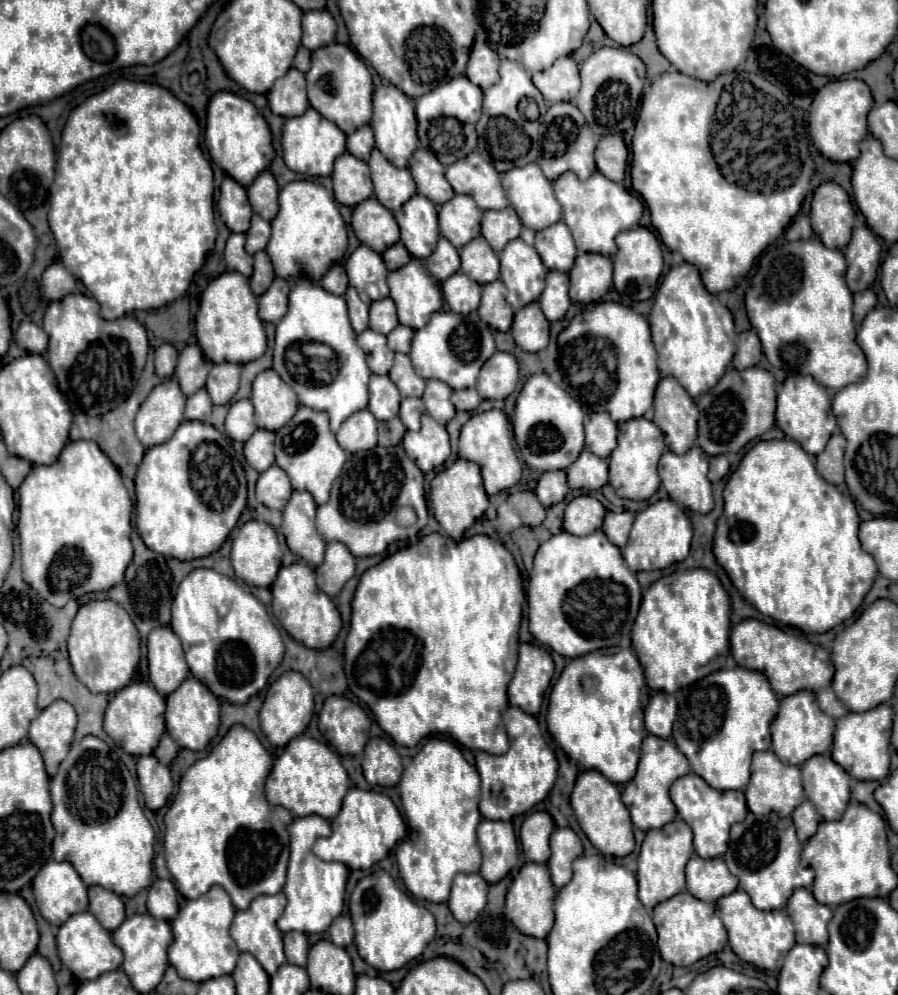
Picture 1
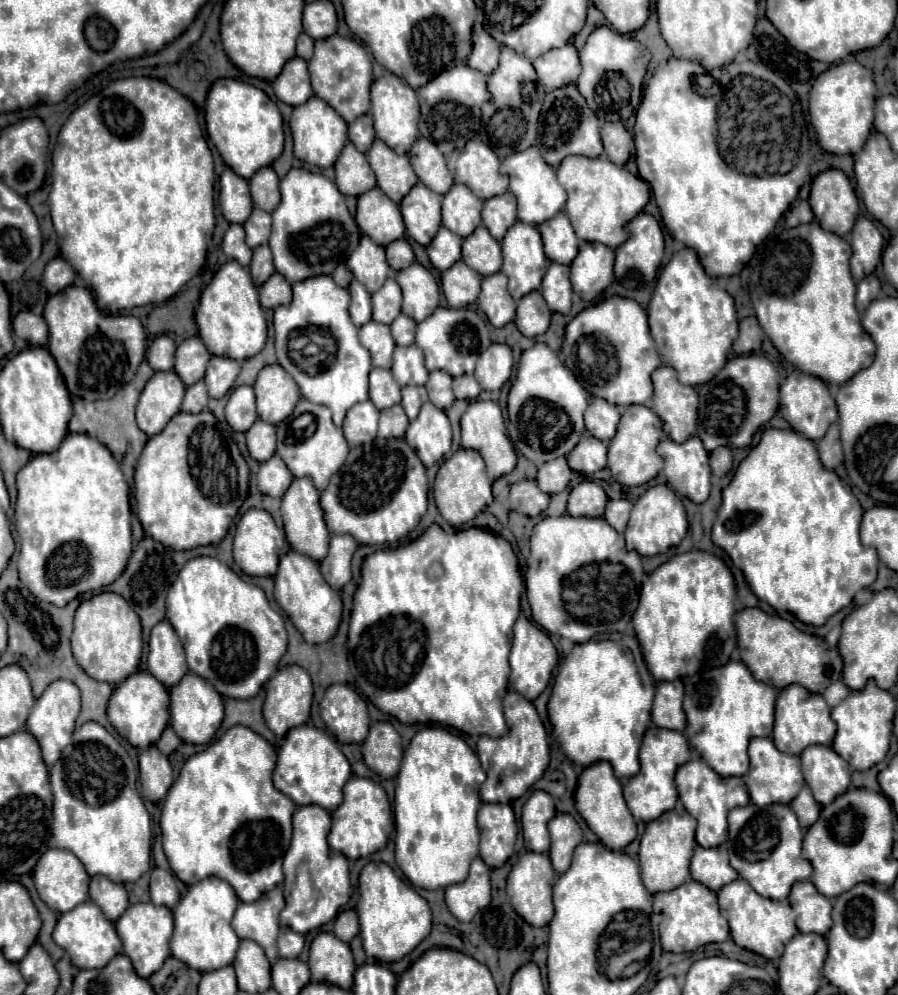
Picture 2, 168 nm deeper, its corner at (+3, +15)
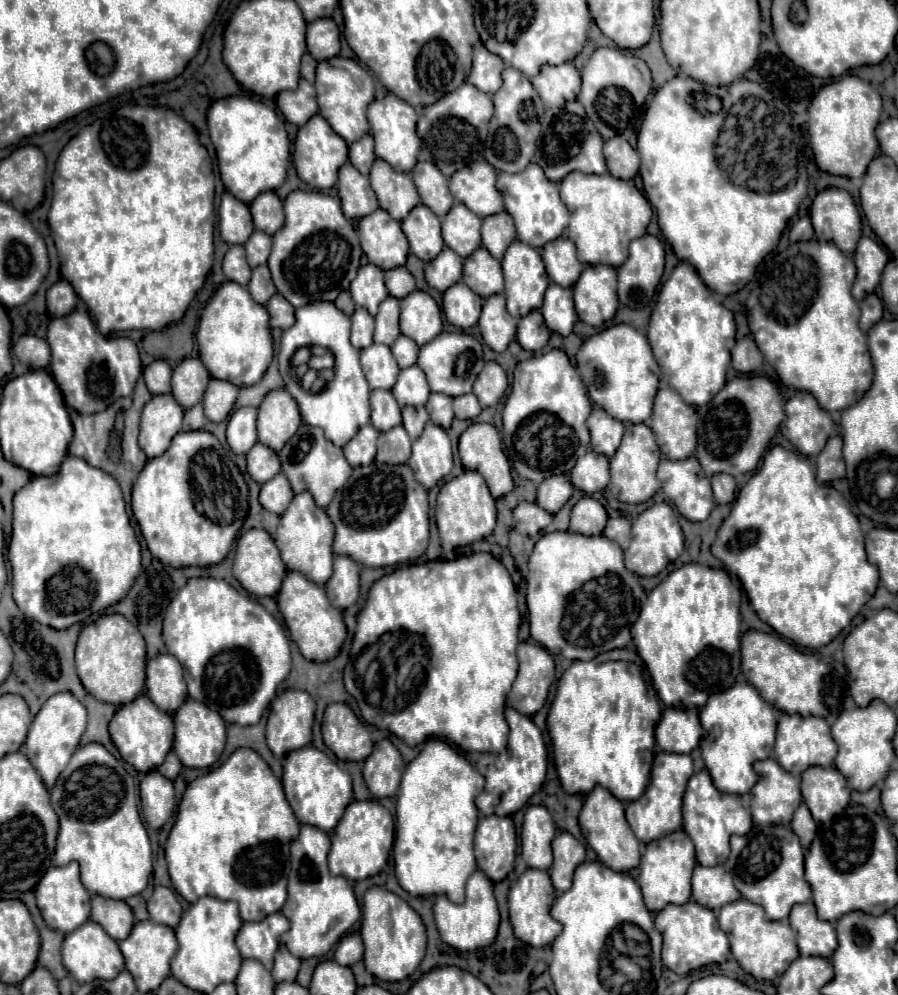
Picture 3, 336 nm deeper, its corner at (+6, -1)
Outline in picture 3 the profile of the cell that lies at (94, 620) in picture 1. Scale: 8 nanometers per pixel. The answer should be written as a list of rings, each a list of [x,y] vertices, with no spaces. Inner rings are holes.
[[[120,614],[102,616],[82,628],[76,644],[76,672],[84,688],[100,702],[122,706],[144,692],[146,644],[140,630]]]

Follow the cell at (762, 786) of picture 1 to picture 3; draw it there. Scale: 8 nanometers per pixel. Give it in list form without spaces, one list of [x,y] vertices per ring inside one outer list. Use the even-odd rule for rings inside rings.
[[[774,758],[758,760],[754,770],[762,780],[752,788],[752,818],[758,826],[784,824],[788,826],[794,810],[800,806],[800,778],[784,772]]]

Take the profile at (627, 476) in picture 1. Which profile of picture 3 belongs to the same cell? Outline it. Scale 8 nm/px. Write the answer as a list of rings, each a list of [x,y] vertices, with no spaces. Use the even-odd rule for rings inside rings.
[[[632,424],[628,426],[628,430],[624,432],[624,440],[620,444],[620,448],[616,450],[616,456],[610,460],[610,492],[620,500],[620,502],[628,502],[628,504],[640,504],[650,500],[658,488],[660,482],[656,478],[656,468],[660,462],[660,448],[654,440],[652,430],[646,424]]]

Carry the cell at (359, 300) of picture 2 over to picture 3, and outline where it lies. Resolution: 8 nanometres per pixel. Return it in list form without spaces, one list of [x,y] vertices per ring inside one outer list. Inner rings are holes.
[[[356,308],[352,314],[352,346],[356,350],[364,350],[372,344],[374,334],[374,318],[366,308]]]

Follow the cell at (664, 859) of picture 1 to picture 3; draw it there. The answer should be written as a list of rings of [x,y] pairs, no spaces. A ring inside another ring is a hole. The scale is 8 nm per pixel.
[[[676,830],[660,840],[650,842],[646,846],[646,854],[640,860],[640,876],[638,876],[638,884],[642,888],[646,908],[658,912],[666,904],[686,904],[692,896],[690,878],[694,866],[696,866],[694,844],[684,830]]]

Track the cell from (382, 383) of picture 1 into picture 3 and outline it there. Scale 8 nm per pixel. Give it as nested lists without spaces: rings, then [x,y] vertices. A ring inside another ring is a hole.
[[[372,390],[370,406],[372,406],[372,426],[378,432],[386,432],[388,428],[402,424],[400,406],[396,404],[396,398],[392,396],[390,390]]]

